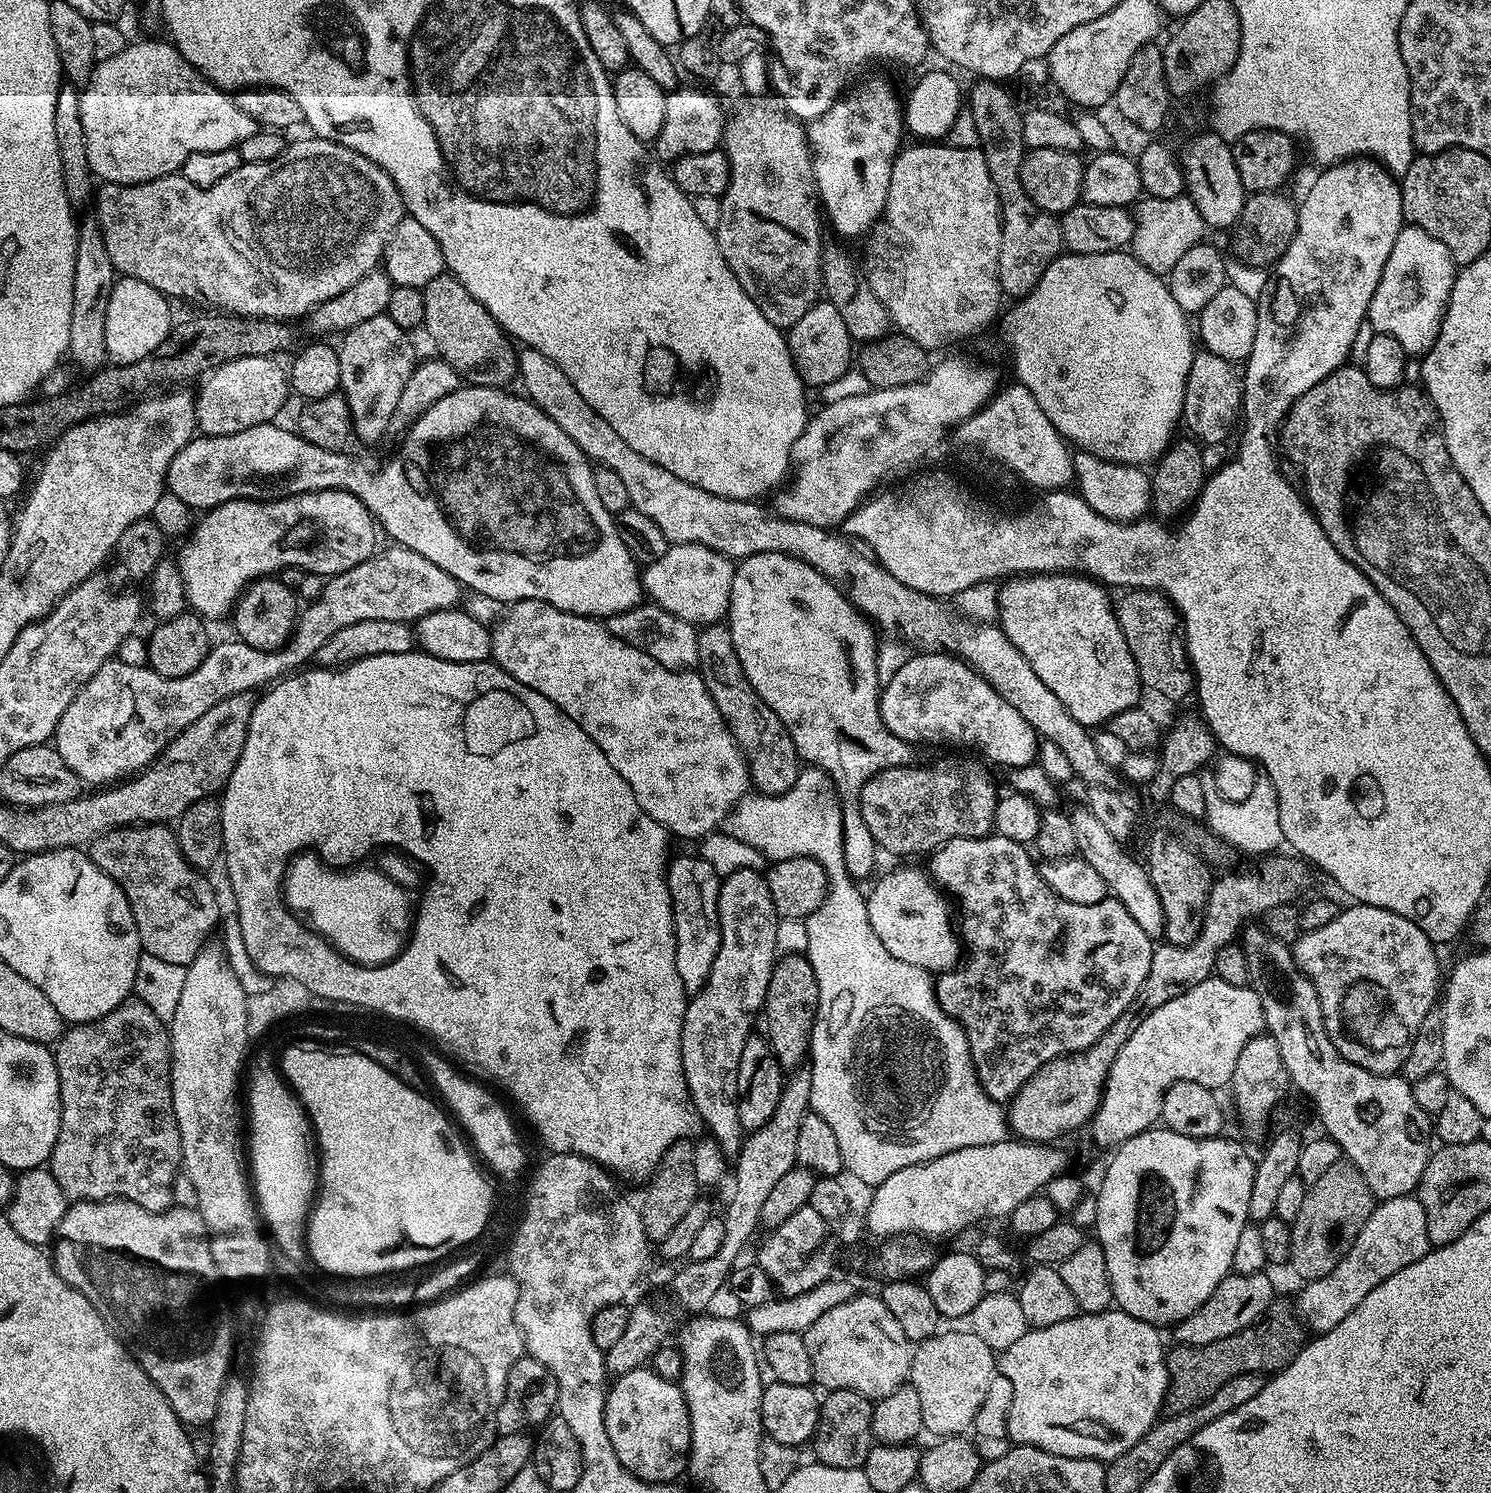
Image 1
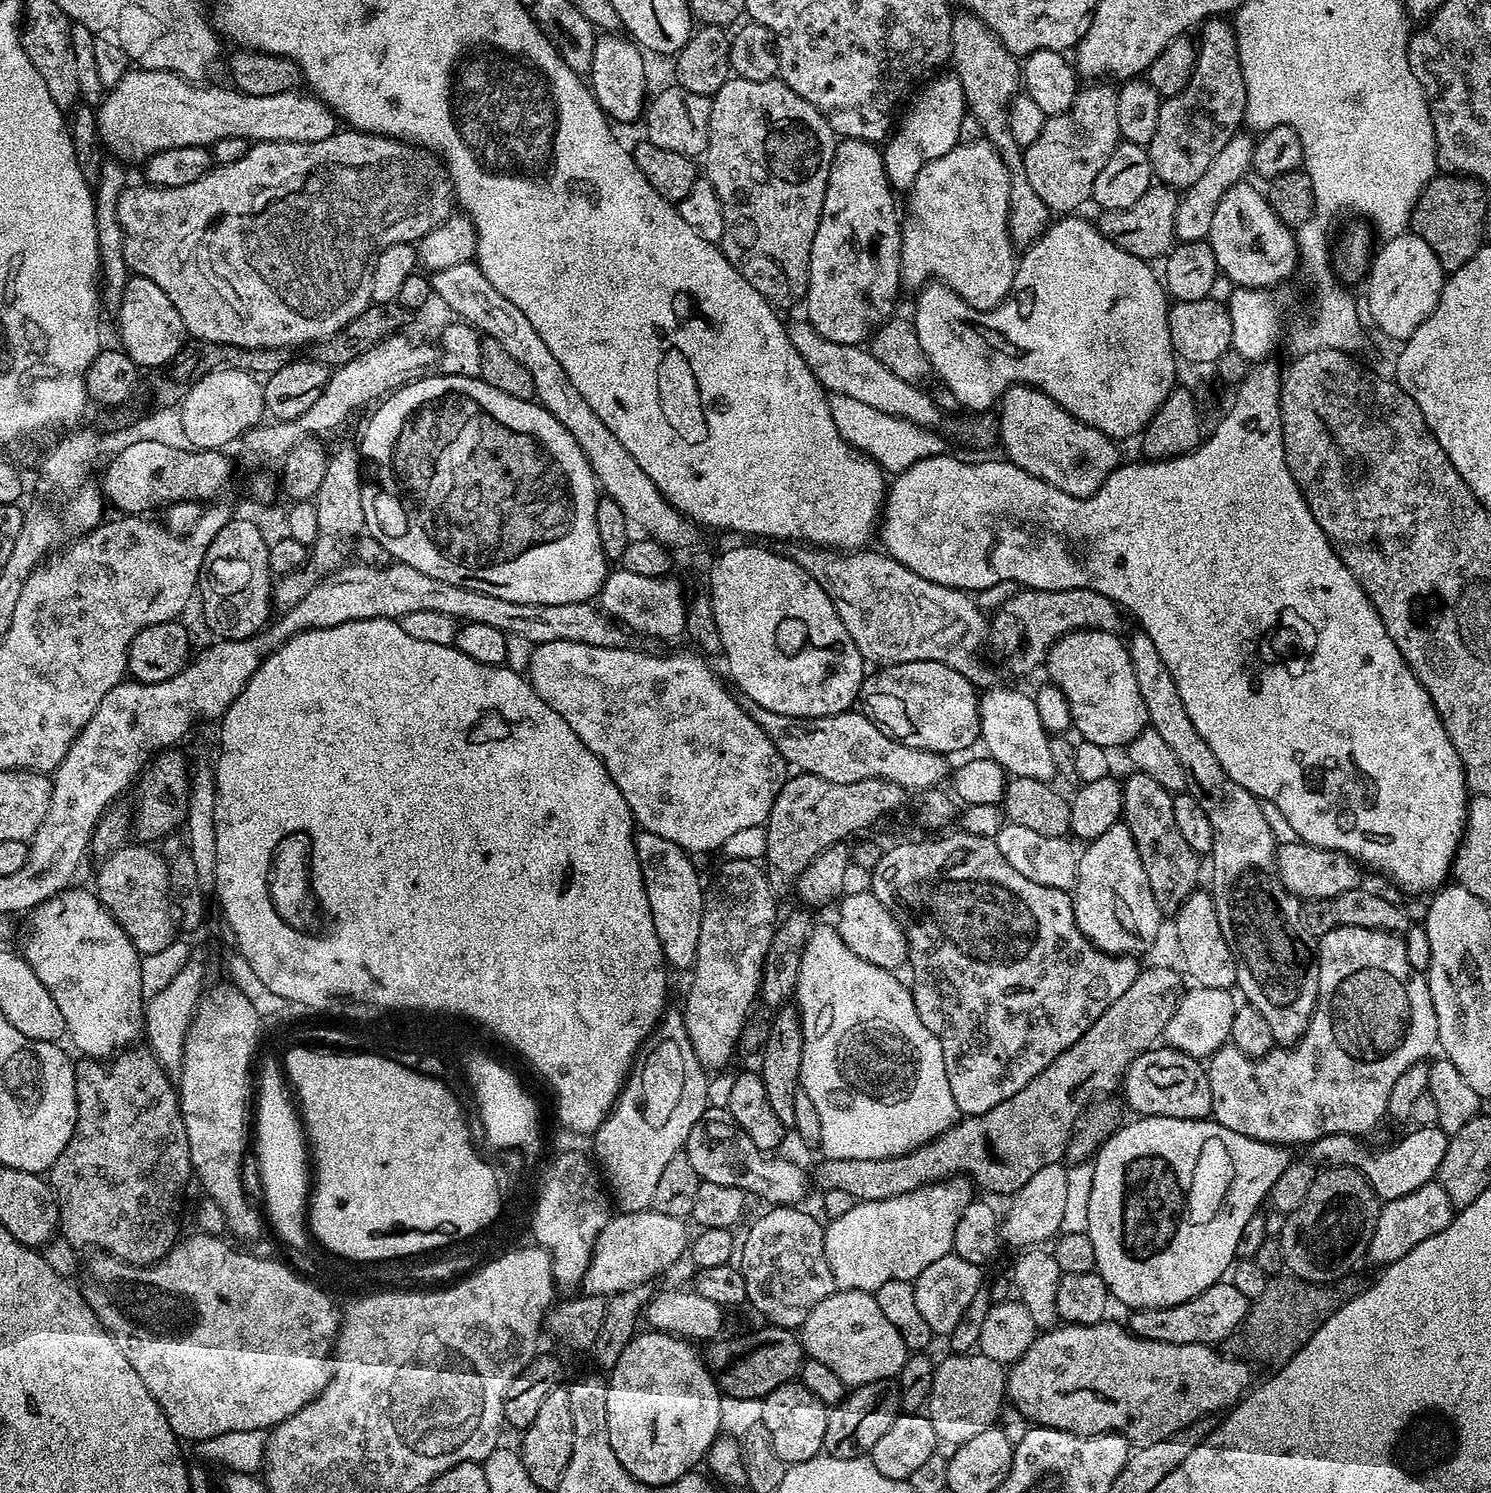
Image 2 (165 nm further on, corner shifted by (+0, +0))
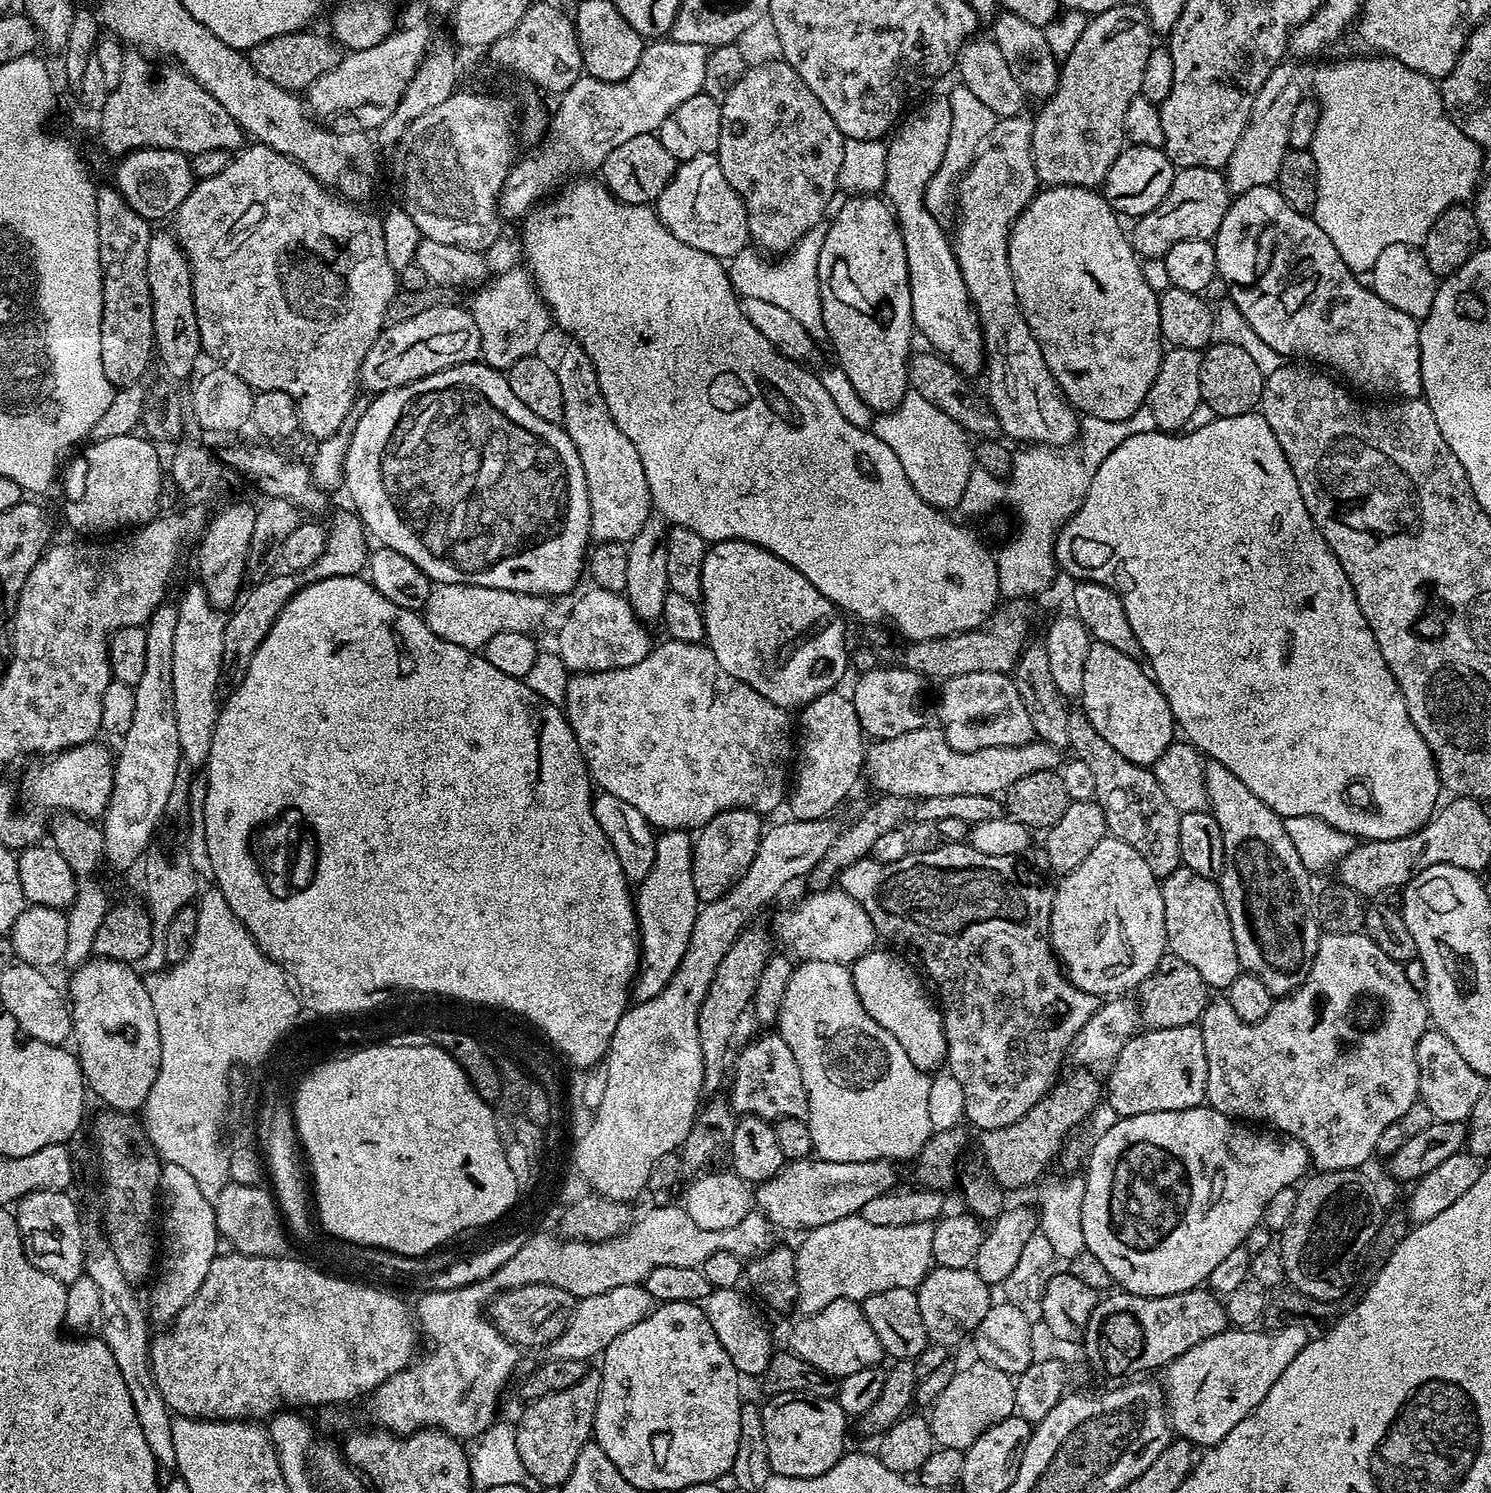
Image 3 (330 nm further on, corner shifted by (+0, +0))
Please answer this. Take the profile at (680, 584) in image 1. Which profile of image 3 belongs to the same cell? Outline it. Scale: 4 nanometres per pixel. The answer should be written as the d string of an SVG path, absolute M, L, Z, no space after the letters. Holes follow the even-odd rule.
M595 586L589 587L589 592L573 606L568 612L568 617L564 620L564 625L560 628L560 637L554 644L555 651L560 653L564 667L569 673L578 672L605 672L615 668L625 668L634 666L634 662L640 662L646 658L646 654L652 651L654 640L648 637L645 625L636 616L634 610L628 605L627 595L602 590Z

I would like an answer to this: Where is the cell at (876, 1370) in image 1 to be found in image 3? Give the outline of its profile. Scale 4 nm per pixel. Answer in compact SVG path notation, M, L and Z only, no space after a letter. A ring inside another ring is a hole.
M835 1300L830 1302L830 1306L822 1306L822 1310L800 1319L804 1320L798 1321L792 1328L790 1350L826 1376L833 1378L849 1376L857 1370L875 1368L881 1363L880 1359L885 1359L886 1353L884 1347L878 1342L878 1334L874 1334L874 1326L870 1326L863 1307L855 1300Z

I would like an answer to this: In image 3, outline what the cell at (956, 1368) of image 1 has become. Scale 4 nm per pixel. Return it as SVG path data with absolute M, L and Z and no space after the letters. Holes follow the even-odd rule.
M983 1362L968 1364L956 1371L946 1388L930 1405L932 1439L941 1448L969 1448L990 1426L1002 1422L1016 1410L1013 1377Z

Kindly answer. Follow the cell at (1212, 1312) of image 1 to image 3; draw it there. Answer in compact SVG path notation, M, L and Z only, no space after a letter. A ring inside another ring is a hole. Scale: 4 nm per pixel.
M1204 1286L1169 1296L1139 1296L1123 1290L1116 1290L1108 1295L1112 1294L1105 1300L1103 1297L1094 1306L1082 1341L1089 1362L1096 1368L1104 1367L1112 1376L1124 1376L1127 1372L1148 1374L1151 1368L1162 1370L1170 1361L1186 1354L1190 1346L1198 1346L1198 1342L1206 1342L1206 1338L1214 1338L1214 1334L1222 1334L1229 1327L1224 1300Z

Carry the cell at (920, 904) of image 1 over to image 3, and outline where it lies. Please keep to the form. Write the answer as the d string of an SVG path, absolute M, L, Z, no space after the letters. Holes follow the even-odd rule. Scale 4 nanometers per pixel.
M836 886L822 892L812 892L797 908L782 913L776 920L776 928L774 924L774 936L779 943L781 940L789 948L787 951L793 957L800 956L796 958L801 961L838 962L849 966L855 964L856 960L862 958L867 952L873 951L875 944L872 943L878 940L878 933L872 925L870 914L866 914L864 907L858 902L854 902L854 898L850 898L850 894L841 892Z

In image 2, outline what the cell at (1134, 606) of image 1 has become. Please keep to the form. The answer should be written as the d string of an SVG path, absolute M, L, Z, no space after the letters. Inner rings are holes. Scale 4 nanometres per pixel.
M1036 588L1018 590L998 610L1000 628L1004 631L1004 652L1008 655L1008 668L1016 676L1028 676L1036 667L1043 665L1048 659L1048 652L1053 645L1067 632L1084 632L1099 630L1100 632L1123 633L1124 616L1119 604L1115 604L1106 594L1098 594L1098 590L1089 588L1067 588L1066 590L1050 590L1039 592Z

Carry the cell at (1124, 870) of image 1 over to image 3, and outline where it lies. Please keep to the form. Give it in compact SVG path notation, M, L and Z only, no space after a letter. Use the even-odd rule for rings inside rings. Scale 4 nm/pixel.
M974 671L952 676L941 687L937 721L952 749L973 752L982 748L1009 748L1035 739L1030 716L1011 675Z

